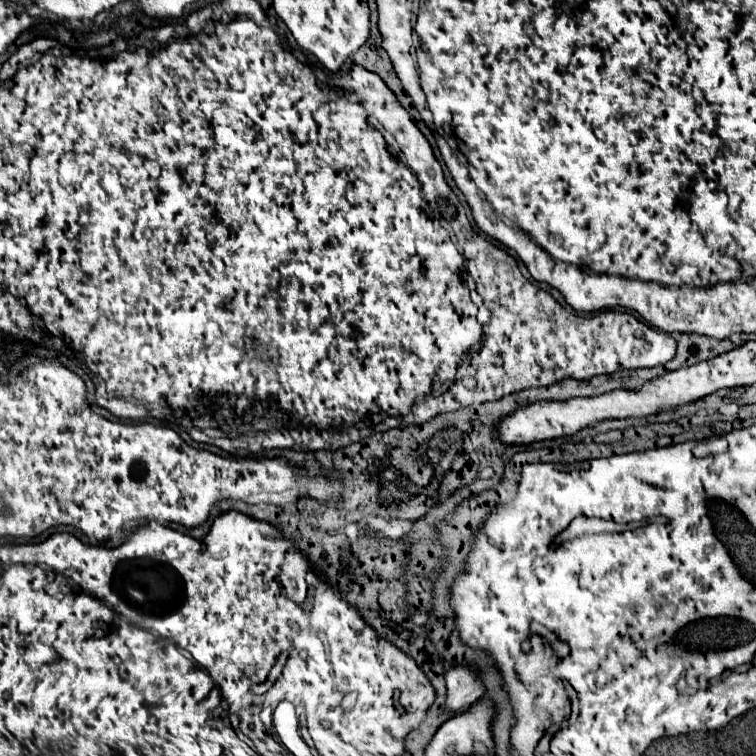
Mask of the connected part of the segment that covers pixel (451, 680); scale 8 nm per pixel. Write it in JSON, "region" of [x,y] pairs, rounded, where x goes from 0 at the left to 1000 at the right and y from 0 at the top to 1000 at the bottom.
{"region":[[[619,882],[593,885],[587,896],[590,896],[590,911],[593,911],[593,922],[590,922],[593,940],[611,940],[624,930],[630,930],[640,917],[638,903]]]}

